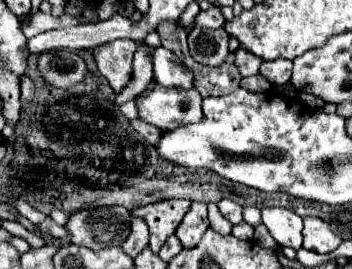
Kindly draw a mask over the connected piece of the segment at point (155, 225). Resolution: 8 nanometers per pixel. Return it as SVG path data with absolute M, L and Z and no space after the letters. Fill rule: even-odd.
M167 199L167 201L157 201L145 207L137 207L131 211L131 215L141 217L151 233L151 251L157 253L161 245L175 233L179 223L183 221L183 215L189 211L191 201L187 199Z

